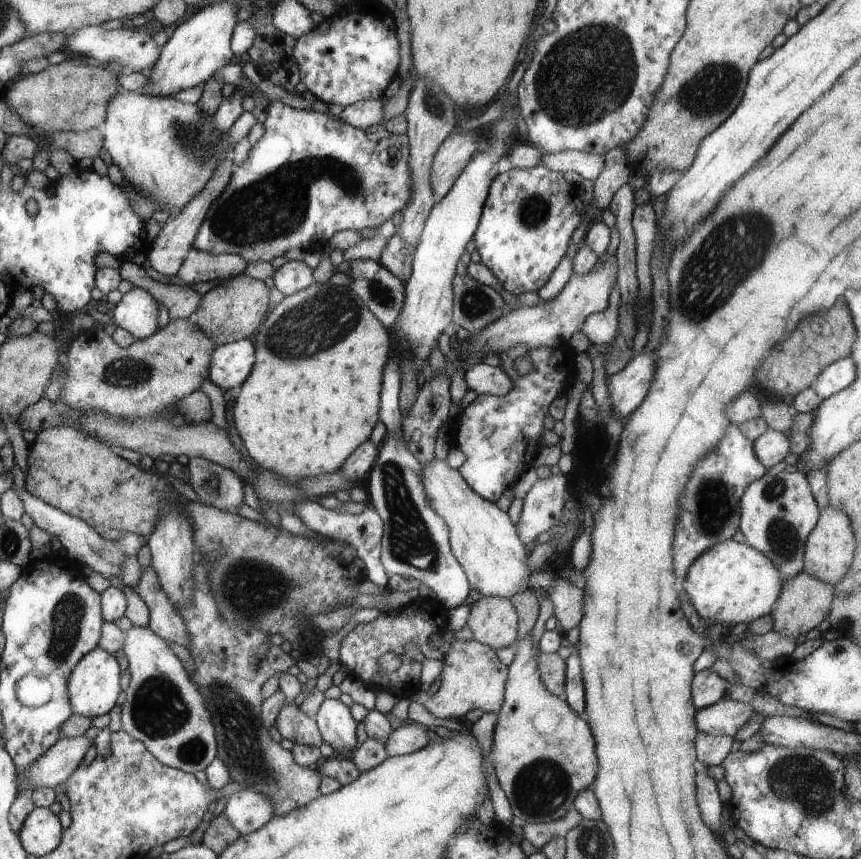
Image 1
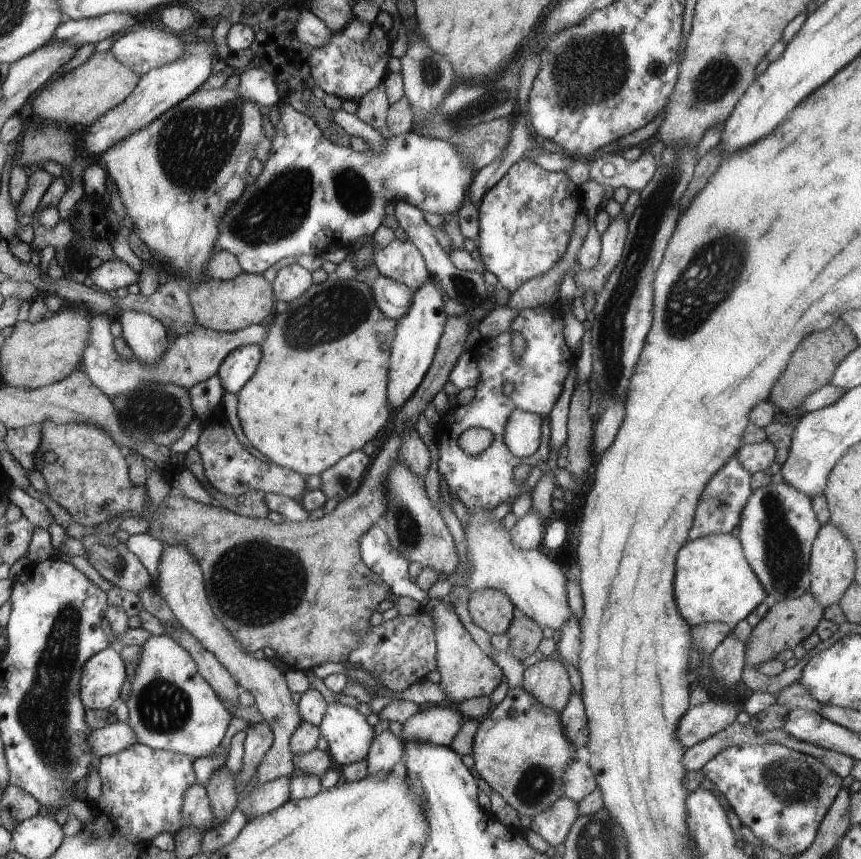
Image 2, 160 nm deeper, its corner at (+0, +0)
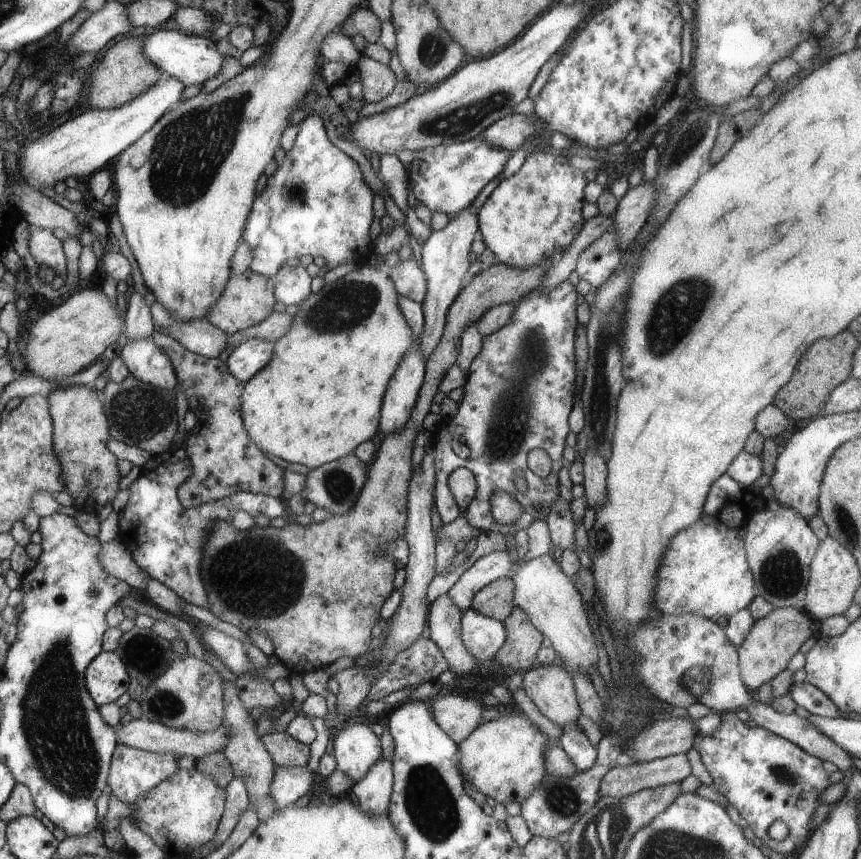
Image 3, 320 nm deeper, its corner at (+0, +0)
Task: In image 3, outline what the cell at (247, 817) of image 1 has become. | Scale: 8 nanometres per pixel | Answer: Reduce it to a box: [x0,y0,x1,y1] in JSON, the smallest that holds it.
[270,766,319,810]

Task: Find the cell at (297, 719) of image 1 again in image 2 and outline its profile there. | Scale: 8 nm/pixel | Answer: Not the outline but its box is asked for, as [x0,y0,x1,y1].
[153,544,304,787]

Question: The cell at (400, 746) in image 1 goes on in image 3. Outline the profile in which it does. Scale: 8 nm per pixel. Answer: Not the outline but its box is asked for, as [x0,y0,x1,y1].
[430,693,486,745]

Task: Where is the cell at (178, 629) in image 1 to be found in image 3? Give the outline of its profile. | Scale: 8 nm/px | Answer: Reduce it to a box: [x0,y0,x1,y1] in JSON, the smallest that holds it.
[222,678,278,821]

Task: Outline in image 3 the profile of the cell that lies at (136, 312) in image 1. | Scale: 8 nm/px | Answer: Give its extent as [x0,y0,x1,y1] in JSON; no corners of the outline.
[120,336,177,396]

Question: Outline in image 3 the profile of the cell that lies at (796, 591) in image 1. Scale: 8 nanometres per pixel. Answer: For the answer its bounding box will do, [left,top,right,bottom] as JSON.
[737,606,812,691]

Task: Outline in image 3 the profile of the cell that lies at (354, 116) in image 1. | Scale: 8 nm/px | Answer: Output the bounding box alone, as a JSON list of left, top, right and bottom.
[356,56,399,102]

